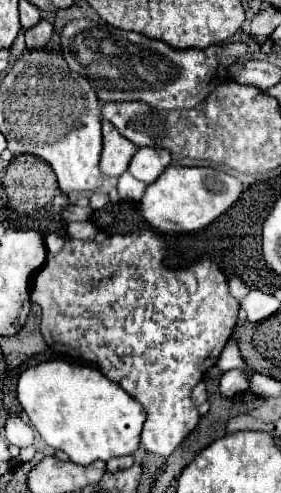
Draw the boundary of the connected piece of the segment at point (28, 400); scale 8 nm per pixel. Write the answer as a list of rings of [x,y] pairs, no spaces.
[[[61,359],[29,367],[19,375],[17,399],[23,411],[29,415],[33,427],[43,437],[43,441],[53,449],[65,451],[69,459],[77,465],[91,465],[97,459],[109,461],[111,457],[133,455],[139,447],[139,435],[145,423],[143,407],[131,395],[127,395],[117,383],[103,377],[103,373],[99,373],[97,367],[73,365]]]

